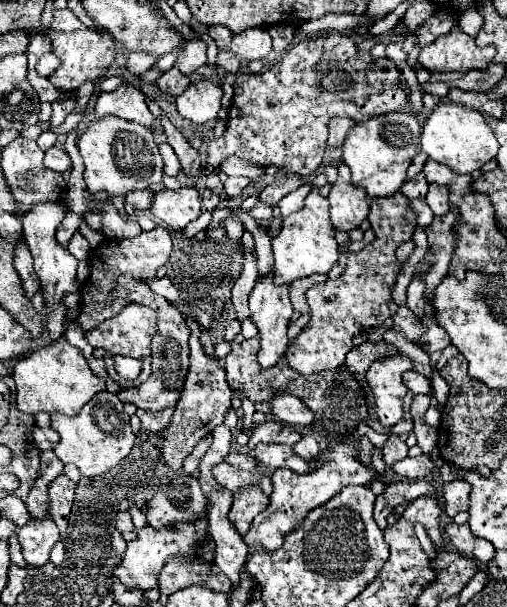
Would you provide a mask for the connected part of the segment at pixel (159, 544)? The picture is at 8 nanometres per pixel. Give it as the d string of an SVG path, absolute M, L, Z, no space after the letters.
M191 523L191 525L177 525L177 531L167 531L167 529L153 529L153 527L143 527L137 531L137 539L127 543L127 551L121 559L121 563L117 565L117 569L113 571L113 575L127 587L127 589L153 589L157 587L157 573L161 571L161 565L165 563L165 555L173 555L173 553L185 553L185 555L193 555L197 551L199 541L195 539L195 533L199 531L201 523Z

